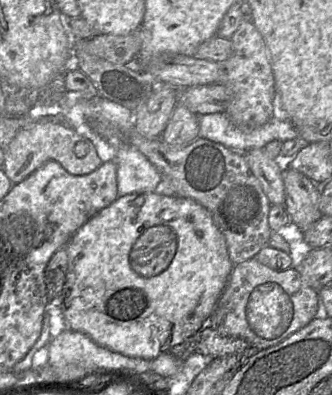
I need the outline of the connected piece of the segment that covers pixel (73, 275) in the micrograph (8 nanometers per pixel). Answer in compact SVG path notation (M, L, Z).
M135 192L117 197L110 205L84 223L66 244L68 268L66 281L59 298L67 328L80 332L100 347L124 356L153 360L172 347L181 344L206 325L223 293L234 264L230 260L226 240L214 223L209 211L196 201L179 196L165 196L156 192Z

